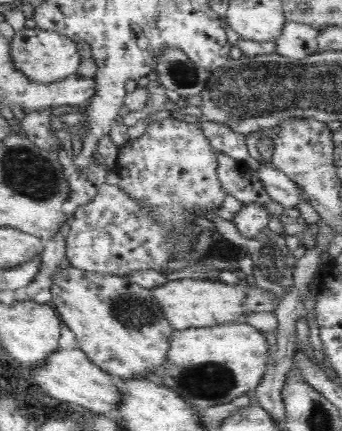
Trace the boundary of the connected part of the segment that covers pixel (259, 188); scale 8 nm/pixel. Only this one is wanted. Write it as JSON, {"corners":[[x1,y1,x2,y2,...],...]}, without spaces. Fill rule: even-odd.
{"corners":[[214,150,214,155,218,164,217,176,227,194,240,199,244,204,262,203,275,214,276,218,283,215,284,209,272,199,260,174,252,173,245,168,243,162,238,162,236,158,232,158,222,150]]}

